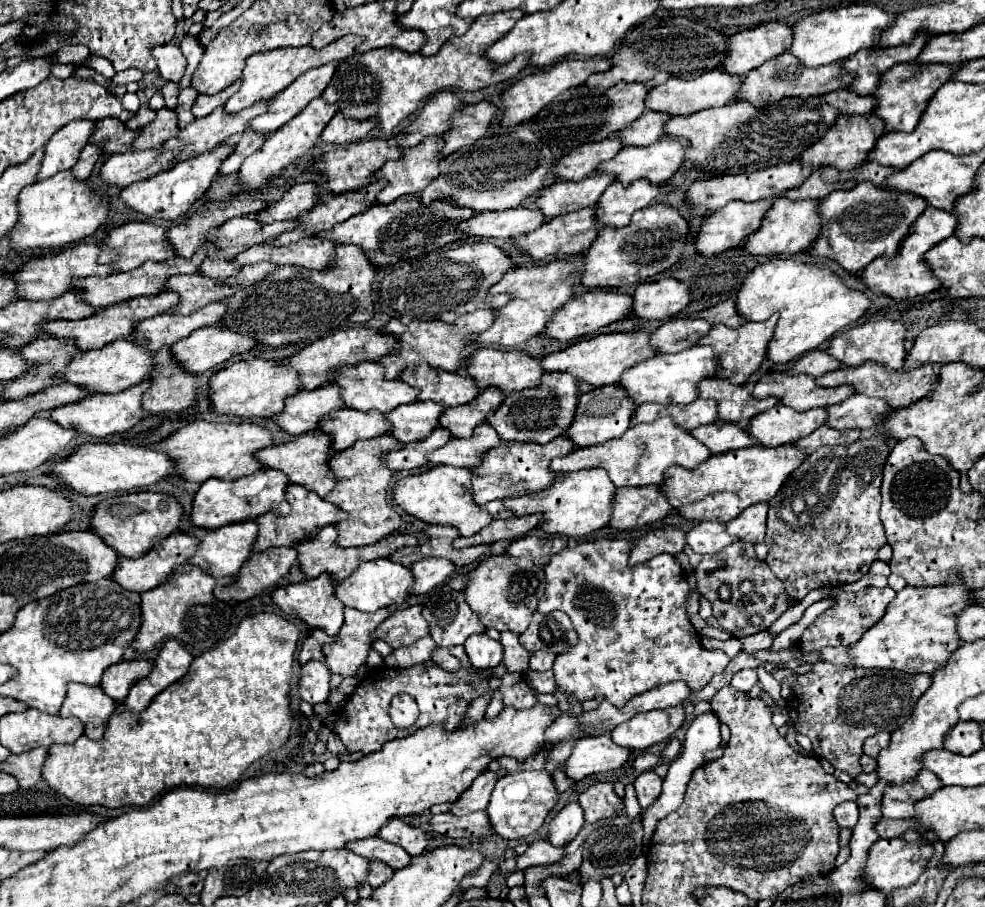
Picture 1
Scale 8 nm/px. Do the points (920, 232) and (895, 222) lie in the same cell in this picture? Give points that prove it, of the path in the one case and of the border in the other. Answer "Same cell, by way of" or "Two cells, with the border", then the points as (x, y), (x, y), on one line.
Two cells, with the border (865, 268), (875, 259), (878, 259), (878, 256), (894, 257), (897, 254), (901, 241), (908, 235), (912, 224), (924, 212), (927, 205)

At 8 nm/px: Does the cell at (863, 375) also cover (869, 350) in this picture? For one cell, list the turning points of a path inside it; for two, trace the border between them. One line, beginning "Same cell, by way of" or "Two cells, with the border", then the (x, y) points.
Two cells, with the border (841, 367), (858, 367), (862, 366), (862, 364), (865, 363), (876, 363), (879, 364), (881, 367), (890, 369), (891, 371), (903, 370)

